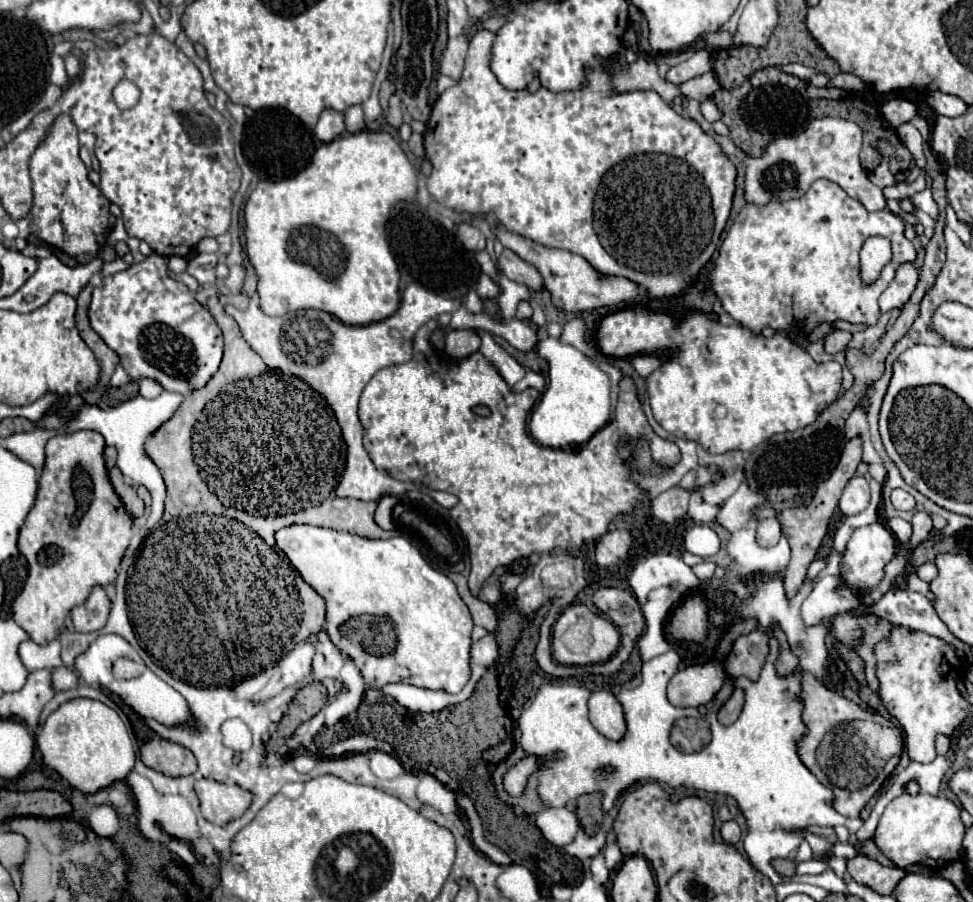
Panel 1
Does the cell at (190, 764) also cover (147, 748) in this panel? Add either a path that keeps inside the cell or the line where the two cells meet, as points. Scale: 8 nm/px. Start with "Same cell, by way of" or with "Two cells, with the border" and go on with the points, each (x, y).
Same cell, by way of (185, 768)

